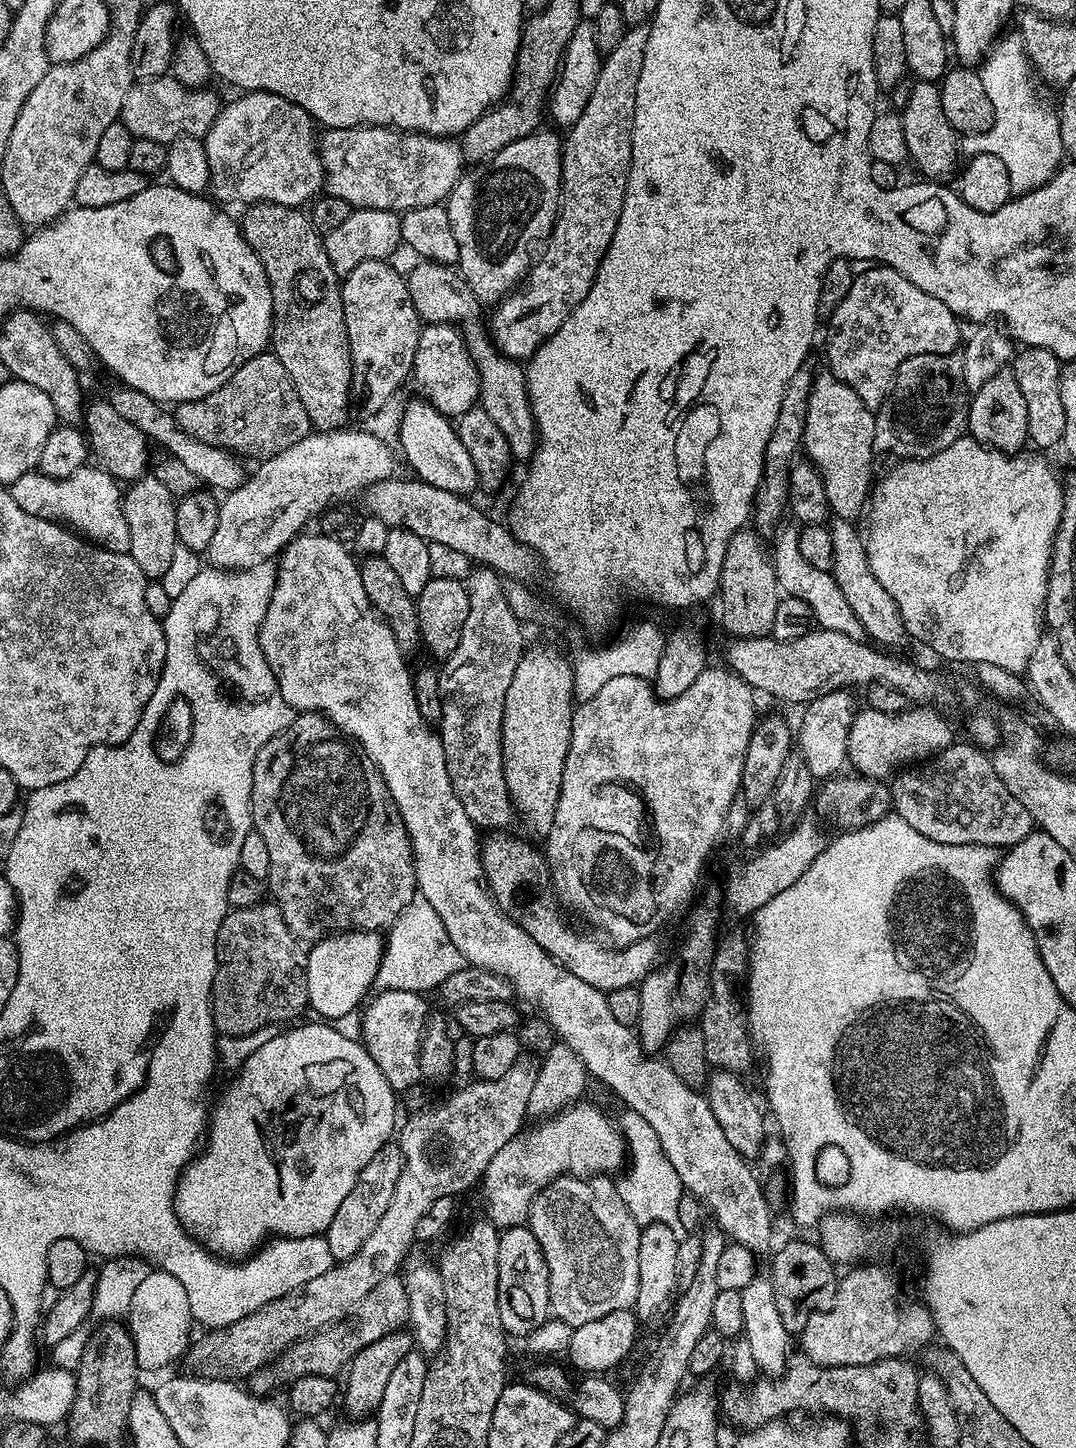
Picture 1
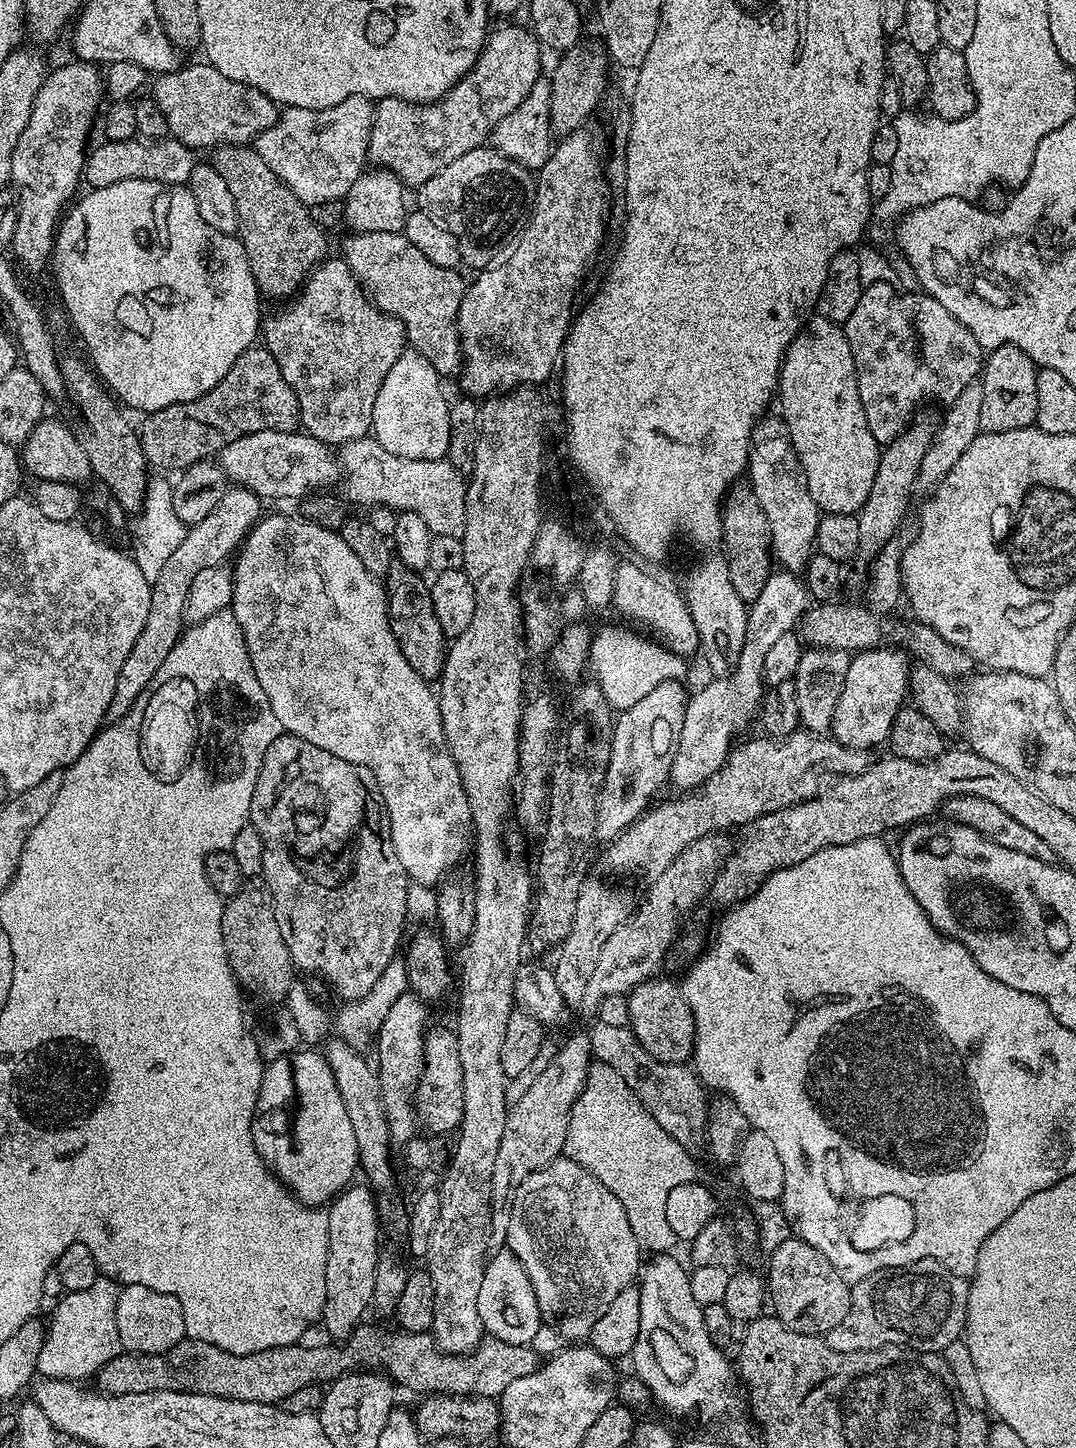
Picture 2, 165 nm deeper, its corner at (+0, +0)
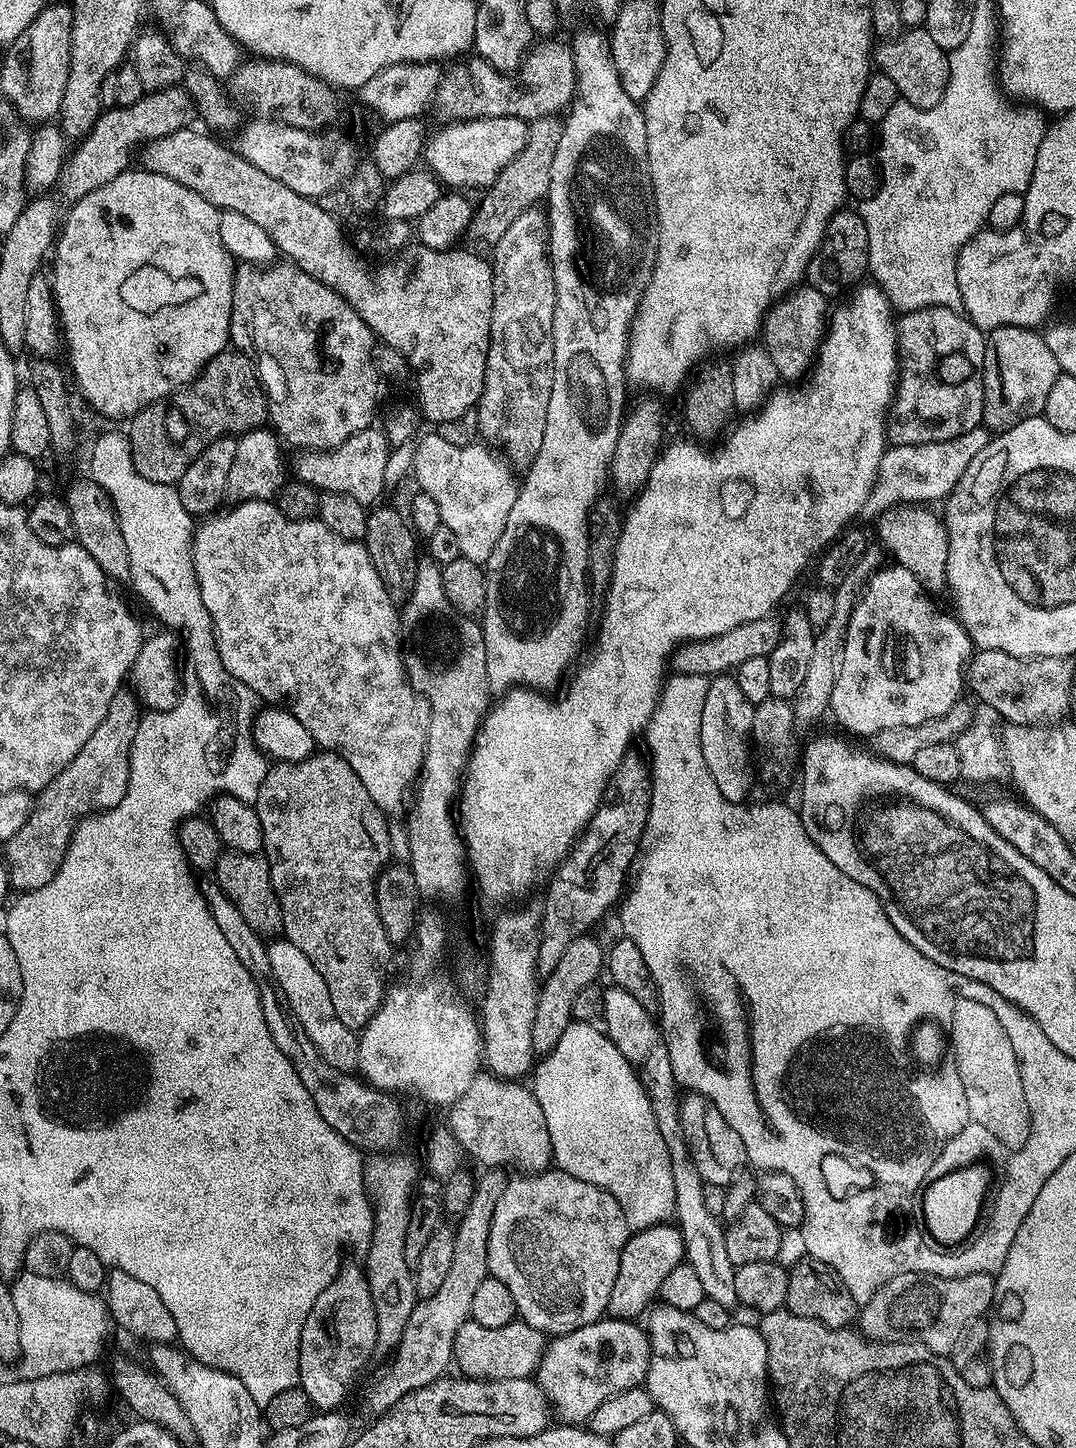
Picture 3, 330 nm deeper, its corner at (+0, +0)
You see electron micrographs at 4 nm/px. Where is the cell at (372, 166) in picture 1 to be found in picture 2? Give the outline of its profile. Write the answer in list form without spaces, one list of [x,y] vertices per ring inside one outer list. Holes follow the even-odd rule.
[[[500,28],[484,41],[484,48],[471,72],[467,72],[442,99],[432,104],[415,104],[387,96],[374,108],[374,119],[368,139],[368,160],[377,169],[392,172],[406,186],[419,186],[434,178],[450,162],[462,158],[470,150],[481,147],[491,137],[494,126],[506,118],[506,114],[518,110],[522,102],[537,87],[540,80],[540,52],[542,45],[536,33],[524,28]]]

